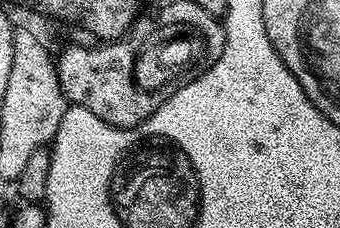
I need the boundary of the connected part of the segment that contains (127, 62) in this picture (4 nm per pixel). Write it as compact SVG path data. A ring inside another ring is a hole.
M123 39L91 46L95 47L71 47L64 53L63 60L58 60L59 79L68 100L76 107L89 109L89 113L95 113L97 117L101 117L101 121L105 121L111 127L122 127L124 129L142 127L143 122L155 111L157 99L154 99L156 96L152 92L143 90L135 83L136 48L131 48L127 41Z

